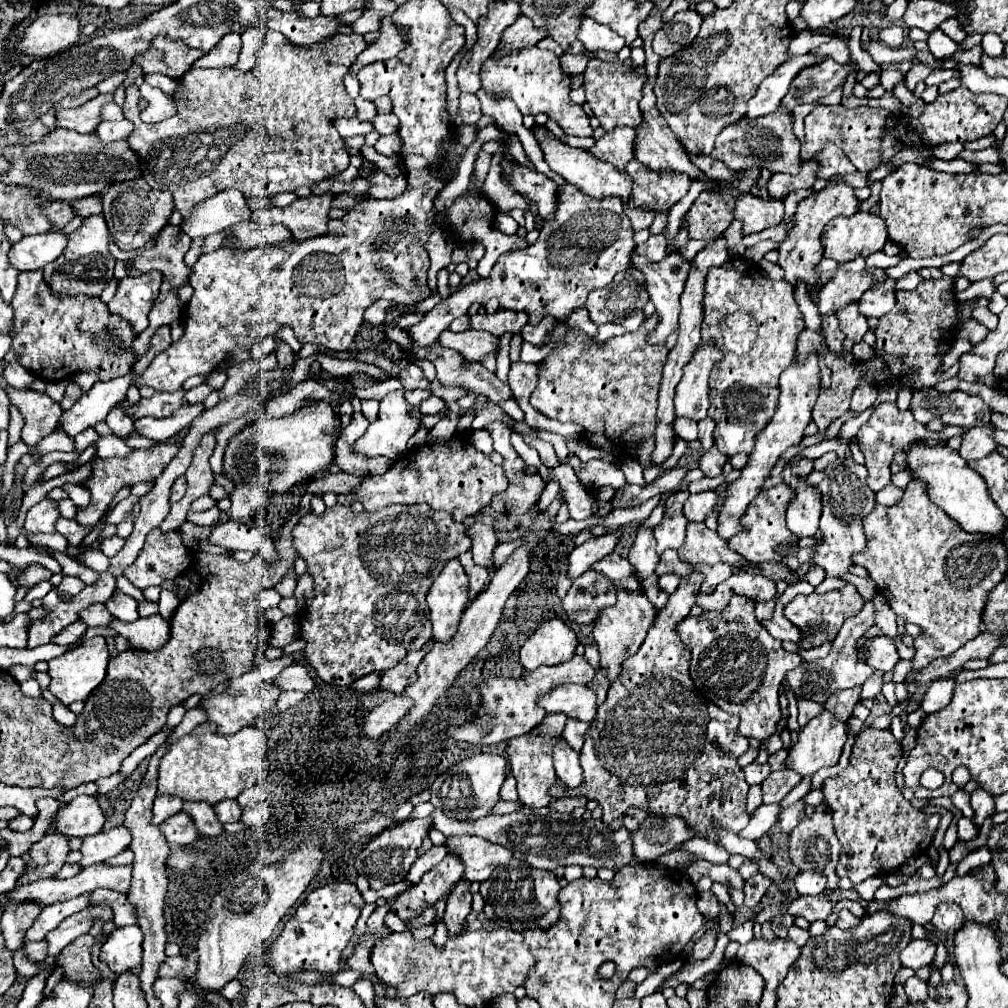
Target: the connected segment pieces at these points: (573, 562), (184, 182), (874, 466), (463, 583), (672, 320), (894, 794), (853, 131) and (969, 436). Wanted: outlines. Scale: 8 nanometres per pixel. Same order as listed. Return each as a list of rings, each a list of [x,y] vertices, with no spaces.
[[[610,532],[606,536],[598,536],[592,540],[586,540],[582,546],[576,546],[570,556],[568,556],[568,570],[566,576],[570,580],[576,580],[580,574],[584,574],[586,570],[590,570],[592,564],[596,564],[598,560],[602,560],[604,556],[608,556],[614,546],[618,544],[618,536],[616,532]]]
[[[266,30],[264,44],[256,52],[258,64],[252,72],[238,72],[236,68],[196,68],[180,78],[184,90],[178,92],[178,114],[156,122],[140,122],[128,136],[130,146],[142,156],[142,176],[152,188],[168,190],[174,196],[174,206],[188,222],[192,210],[202,200],[226,190],[236,188],[246,198],[264,196],[274,198],[280,192],[294,192],[300,186],[316,186],[326,176],[334,176],[348,168],[350,154],[344,148],[342,136],[334,128],[334,118],[356,116],[354,100],[344,88],[344,74],[356,56],[368,44],[360,34],[338,34],[328,42],[308,48],[296,46],[276,30]]]
[[[880,404],[874,414],[870,416],[870,420],[858,430],[856,440],[860,444],[860,450],[866,456],[866,468],[868,468],[868,486],[870,490],[878,492],[882,490],[886,484],[890,484],[890,462],[894,458],[894,454],[898,450],[906,450],[914,440],[944,440],[944,438],[952,438],[952,436],[960,436],[964,434],[968,428],[962,426],[944,426],[938,432],[932,432],[926,424],[920,424],[914,420],[910,410],[900,410],[894,404]]]
[[[456,558],[450,560],[432,582],[426,600],[430,608],[430,622],[434,626],[434,640],[448,644],[470,602],[468,576]]]
[[[670,252],[662,262],[656,262],[656,264],[646,260],[640,254],[634,254],[634,266],[644,272],[646,290],[650,292],[650,300],[656,306],[656,314],[658,314],[658,324],[656,324],[654,330],[648,332],[646,340],[650,344],[664,344],[666,338],[672,332],[678,330],[678,300],[680,300],[680,294],[682,294],[682,288],[684,288],[684,282],[686,282],[686,276],[688,276],[688,270],[690,270],[692,262],[686,260],[680,252]]]
[[[864,728],[852,746],[850,766],[836,778],[822,784],[824,804],[832,810],[836,836],[842,844],[838,876],[850,878],[854,884],[870,876],[886,876],[902,868],[910,858],[926,854],[938,830],[940,816],[916,810],[894,782],[902,746],[888,728]]]
[[[818,104],[806,118],[806,138],[802,142],[802,160],[814,158],[828,142],[836,144],[844,150],[844,154],[850,158],[850,162],[858,170],[874,170],[880,166],[880,138],[884,130],[884,122],[888,118],[888,110],[884,108],[870,108],[870,106],[858,106],[858,108],[846,108],[842,104],[828,106]]]
[[[980,426],[980,428],[970,428],[962,436],[962,446],[960,446],[960,456],[970,462],[970,460],[980,460],[982,456],[988,456],[996,448],[996,442],[992,438],[992,426]]]

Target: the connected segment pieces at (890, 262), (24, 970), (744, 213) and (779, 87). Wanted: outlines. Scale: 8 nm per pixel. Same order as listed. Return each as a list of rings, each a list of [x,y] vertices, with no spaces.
[[[883,251],[874,253],[866,258],[866,268],[875,266],[887,269],[896,266],[904,257],[900,254],[895,256],[888,256]]]
[[[23,945],[16,950],[13,955],[14,966],[18,973],[20,973],[25,978],[31,978],[32,976],[38,974],[38,965],[30,963],[23,953]]]
[[[734,190],[732,196],[736,198],[734,204],[734,218],[742,222],[742,234],[760,232],[770,226],[778,226],[784,216],[782,200],[760,200],[750,194]]]
[[[808,54],[804,56],[796,56],[784,64],[780,64],[776,68],[776,72],[772,76],[768,76],[756,96],[750,100],[748,104],[748,112],[746,116],[764,116],[764,114],[770,114],[774,110],[780,108],[780,102],[784,98],[784,94],[788,92],[788,86],[792,82],[792,78],[806,66],[812,66],[812,64],[818,64],[822,58],[812,58]]]

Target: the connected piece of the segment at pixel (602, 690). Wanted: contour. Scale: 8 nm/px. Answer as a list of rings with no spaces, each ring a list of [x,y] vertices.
[[[601,671],[599,674],[597,673],[594,682],[588,685],[596,694],[597,707],[606,700],[610,685],[611,683],[606,678],[606,673],[604,671]]]

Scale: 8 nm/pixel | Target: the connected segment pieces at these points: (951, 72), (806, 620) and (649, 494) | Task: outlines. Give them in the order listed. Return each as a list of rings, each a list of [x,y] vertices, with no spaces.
[[[935,69],[929,76],[924,80],[927,86],[939,85],[951,78],[959,78],[960,74],[956,69]]]
[[[846,584],[844,590],[830,590],[826,594],[798,594],[786,608],[784,608],[784,616],[796,624],[800,630],[802,630],[802,638],[804,642],[800,644],[802,648],[816,648],[824,642],[830,642],[834,640],[834,636],[838,634],[842,622],[854,614],[858,614],[862,610],[862,600],[860,600],[860,594],[858,590],[852,586],[852,584]]]
[[[676,466],[674,470],[664,472],[664,476],[656,478],[654,482],[646,484],[644,488],[640,488],[640,486],[632,486],[632,484],[626,484],[626,486],[622,488],[622,492],[626,492],[626,496],[628,496],[628,494],[630,494],[630,496],[638,496],[638,500],[646,502],[648,498],[654,498],[654,496],[658,496],[658,494],[670,494],[670,492],[678,490],[680,484],[684,482],[684,476],[686,476],[686,474],[688,474],[686,468]]]

